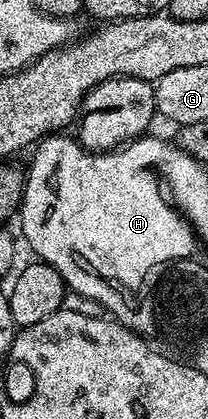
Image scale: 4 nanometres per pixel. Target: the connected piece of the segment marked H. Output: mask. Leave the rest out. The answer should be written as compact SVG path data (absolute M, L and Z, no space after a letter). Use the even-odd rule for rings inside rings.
M52 134L43 137L38 144L34 145L33 153L35 157L31 160L31 165L25 168L25 179L23 182L23 198L17 209L17 221L23 227L23 236L27 239L27 244L36 252L38 259L42 263L51 261L51 252L83 252L83 256L87 256L87 260L91 260L91 264L95 264L95 268L99 268L99 272L103 272L103 276L115 276L115 280L127 280L127 284L135 284L135 280L139 280L143 268L151 268L151 264L155 264L155 260L163 260L166 256L183 256L183 252L191 252L191 232L187 232L187 228L183 228L183 224L179 220L175 220L171 208L167 208L167 204L158 201L159 191L153 186L149 170L147 169L147 152L145 150L136 150L132 144L128 144L122 148L116 148L113 152L91 152L88 148L83 147L78 139L67 137L67 134Z

